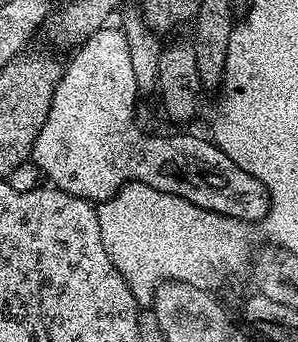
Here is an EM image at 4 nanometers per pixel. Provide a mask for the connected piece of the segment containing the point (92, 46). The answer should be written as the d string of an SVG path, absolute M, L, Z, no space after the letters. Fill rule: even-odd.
M105 27L89 36L81 44L70 63L67 62L53 94L48 121L36 137L30 161L44 173L45 179L58 191L78 196L86 202L106 202L128 183L142 183L158 192L173 196L220 216L232 217L247 225L265 222L271 207L271 197L262 181L240 169L213 140L196 135L174 135L171 139L150 137L142 133L134 121L136 99L140 97L136 77L133 76L132 57L124 31Z

